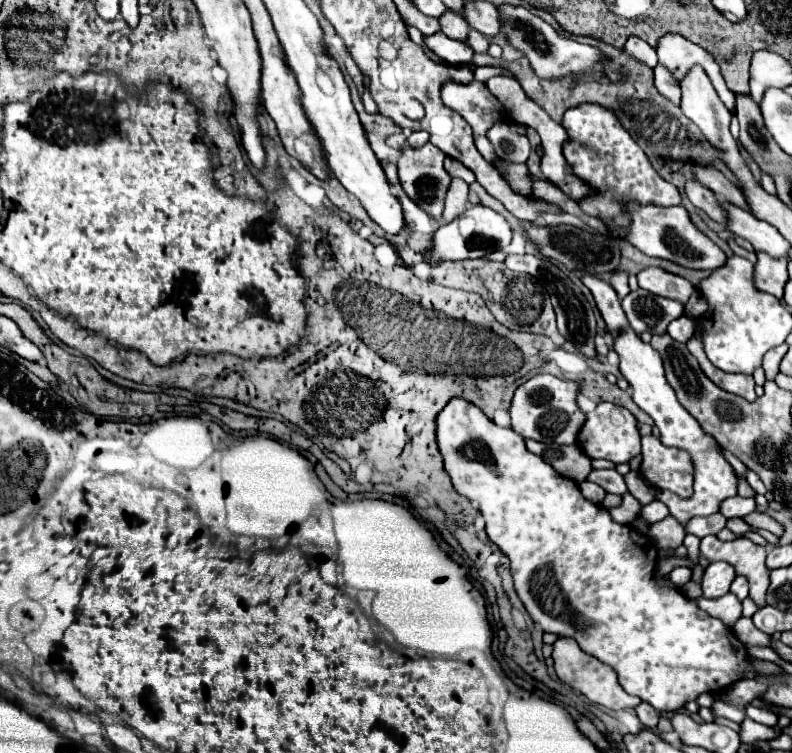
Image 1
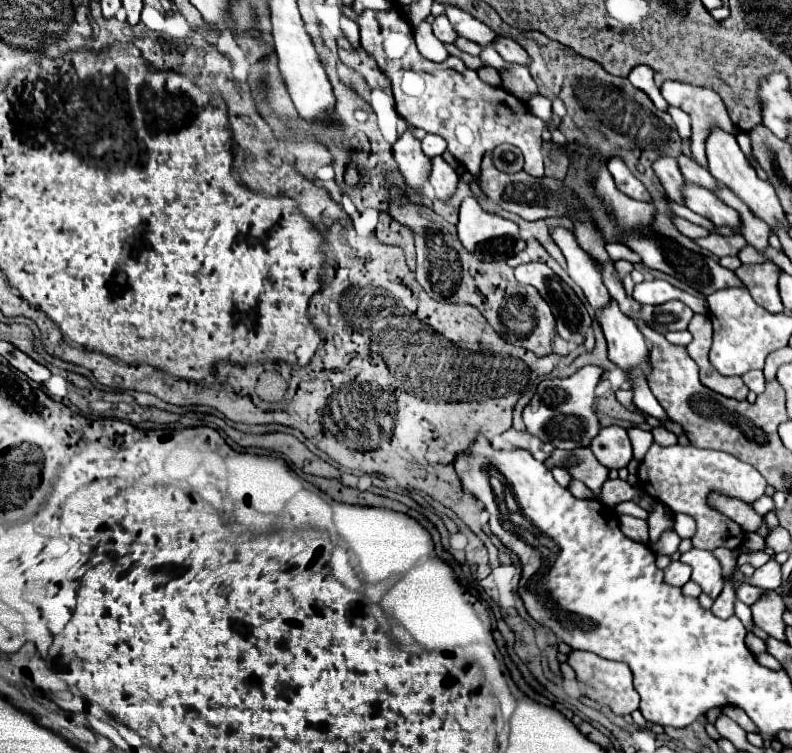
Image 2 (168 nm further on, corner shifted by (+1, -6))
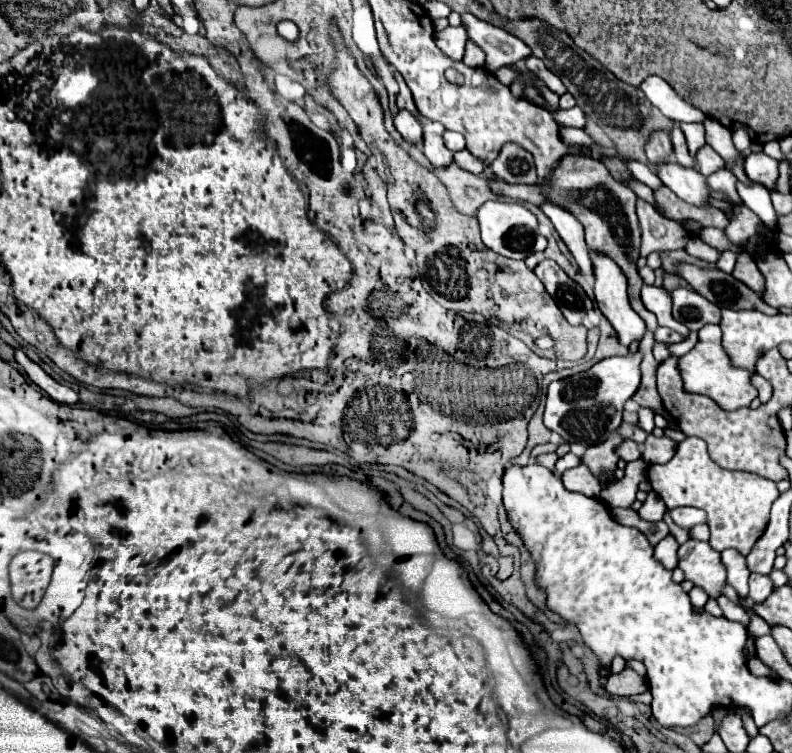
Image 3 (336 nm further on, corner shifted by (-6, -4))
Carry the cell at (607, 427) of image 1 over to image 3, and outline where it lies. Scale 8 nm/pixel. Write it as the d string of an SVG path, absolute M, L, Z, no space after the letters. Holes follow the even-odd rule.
M624 440L624 444L622 444L622 446L618 446L618 454L620 454L620 458L622 458L622 460L626 460L626 462L638 460L638 458L642 456L640 446L638 446L636 442L632 442L632 440Z

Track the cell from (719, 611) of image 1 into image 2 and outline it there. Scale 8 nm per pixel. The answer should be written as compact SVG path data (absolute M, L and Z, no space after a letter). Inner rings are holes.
M731 580L725 582L725 588L719 594L719 598L713 602L711 612L719 618L729 618L735 614L735 586Z

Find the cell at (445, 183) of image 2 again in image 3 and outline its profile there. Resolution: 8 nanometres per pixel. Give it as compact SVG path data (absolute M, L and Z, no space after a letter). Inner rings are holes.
M426 128L424 132L424 140L422 140L422 152L426 154L426 158L436 166L448 166L452 162L452 152L444 146L442 134L434 132L430 128Z

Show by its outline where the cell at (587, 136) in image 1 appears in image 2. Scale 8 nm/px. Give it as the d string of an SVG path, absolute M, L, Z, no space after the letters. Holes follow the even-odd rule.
M611 156L611 158L609 158L609 170L611 170L613 178L615 178L617 188L619 188L623 194L627 194L627 196L631 196L631 198L635 198L635 200L651 202L651 194L647 192L645 184L631 174L631 170L629 170L629 166L623 162L623 158Z

